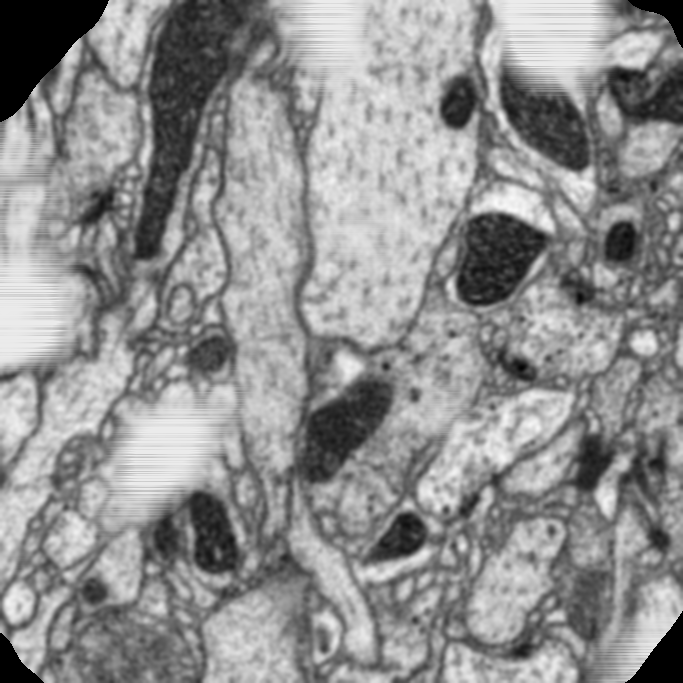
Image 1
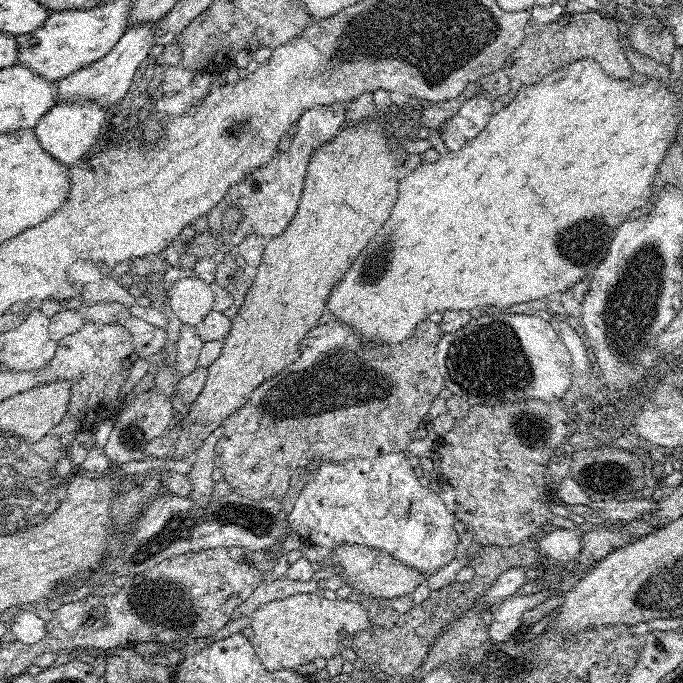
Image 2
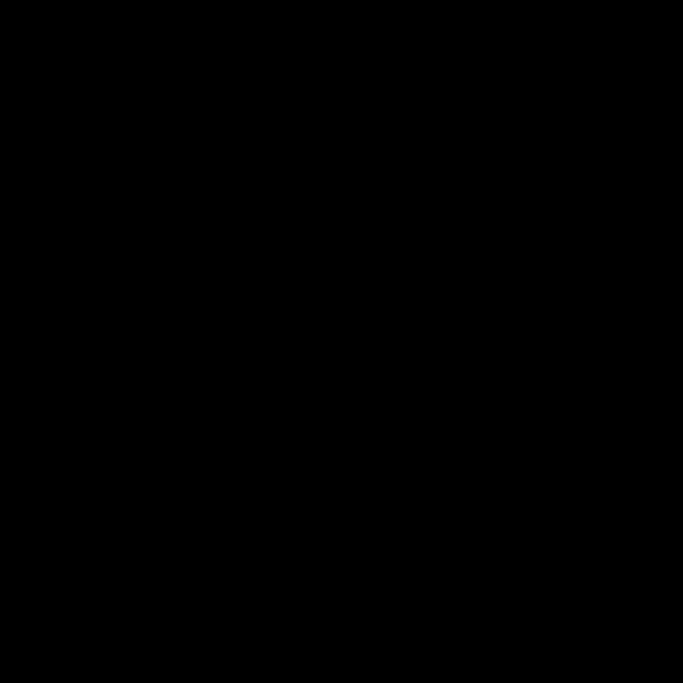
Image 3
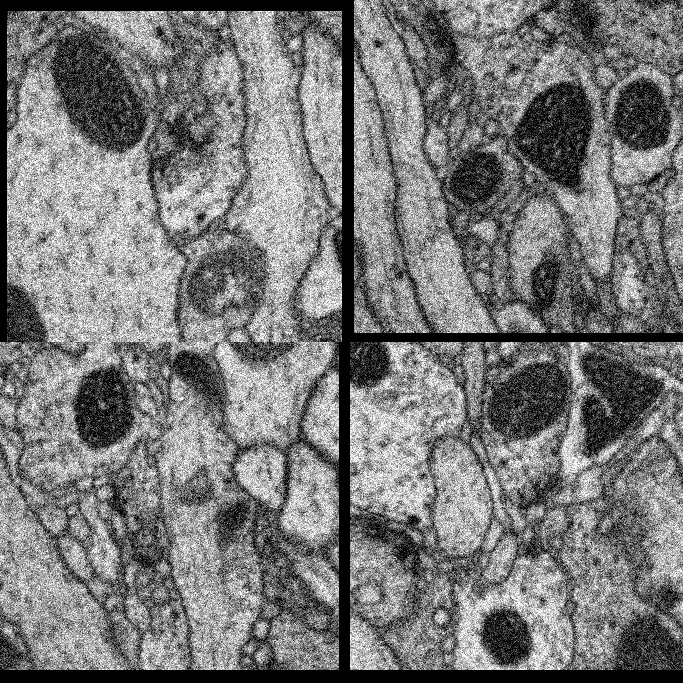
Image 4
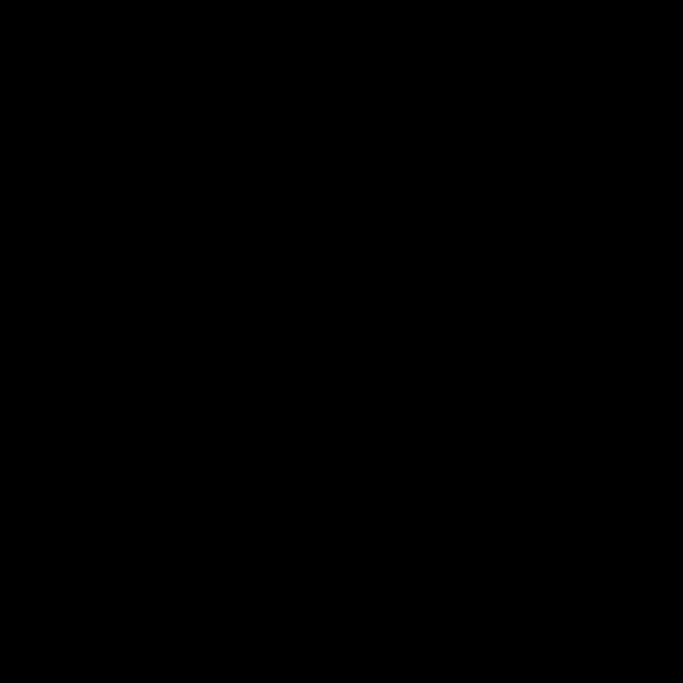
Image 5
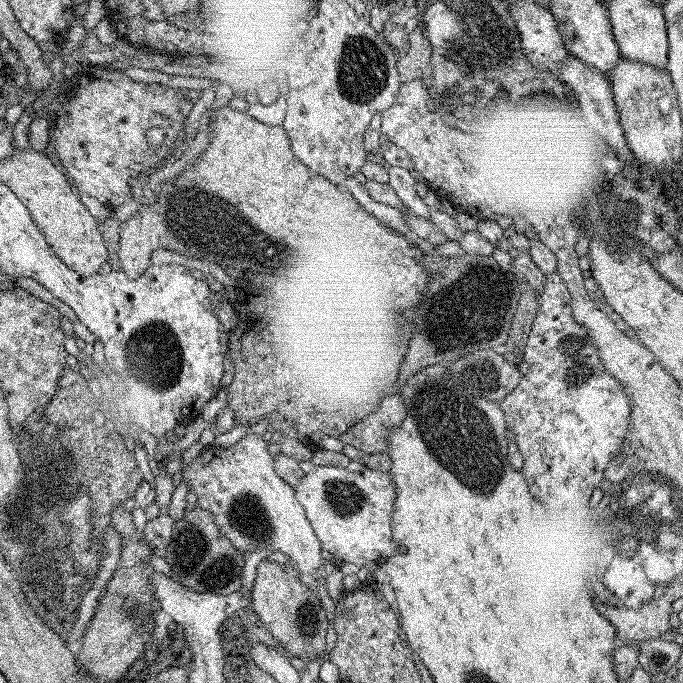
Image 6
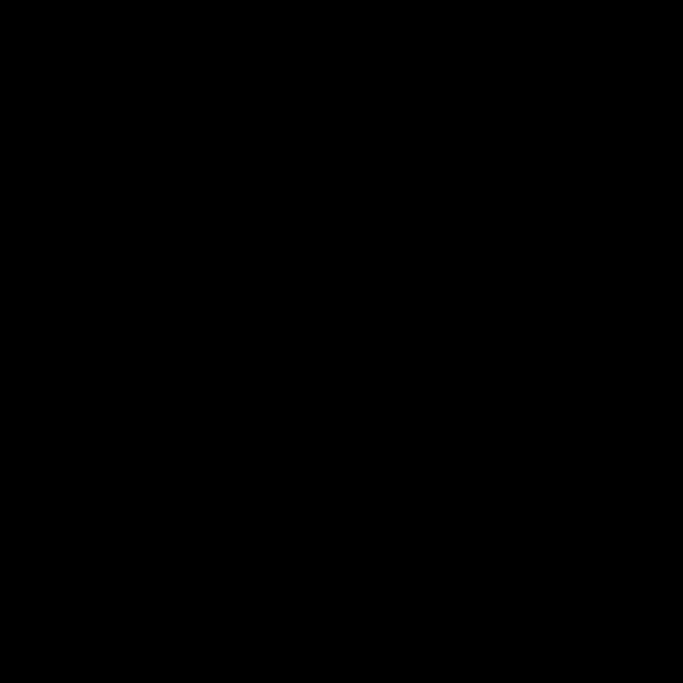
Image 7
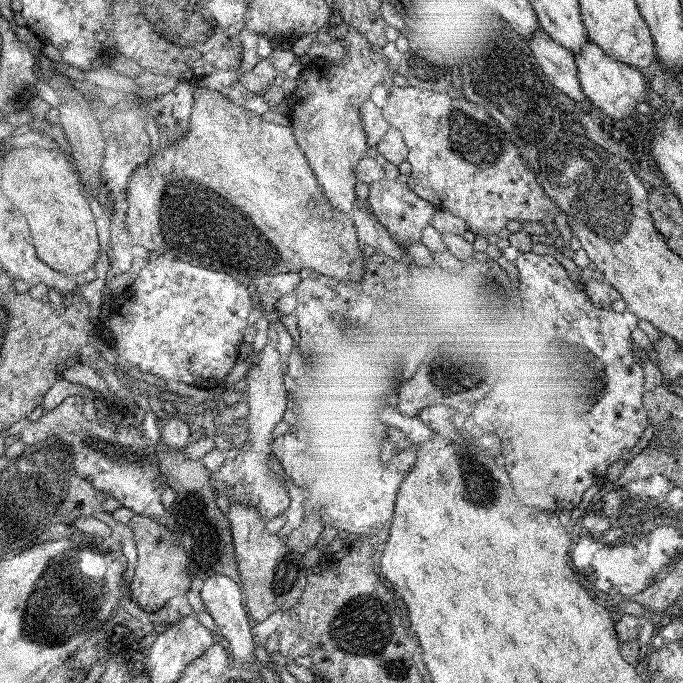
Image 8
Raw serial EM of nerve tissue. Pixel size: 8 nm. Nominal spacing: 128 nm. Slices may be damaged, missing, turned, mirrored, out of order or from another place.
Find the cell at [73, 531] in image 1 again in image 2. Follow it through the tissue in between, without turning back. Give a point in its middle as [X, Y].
[30, 347]

